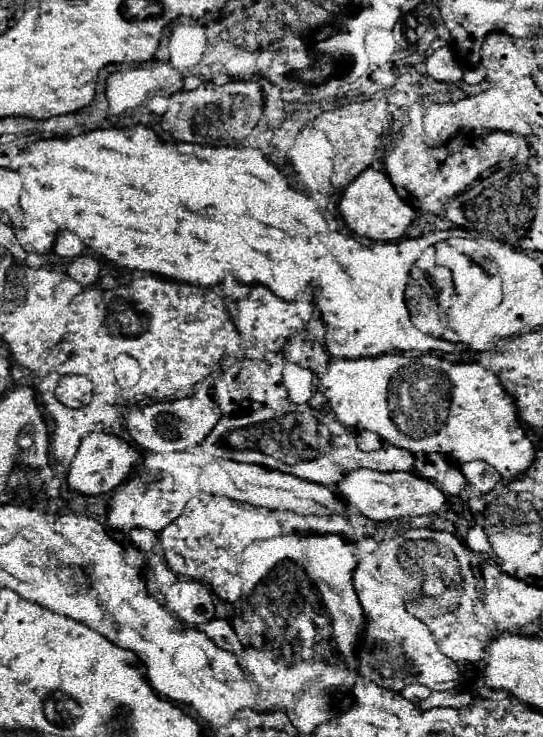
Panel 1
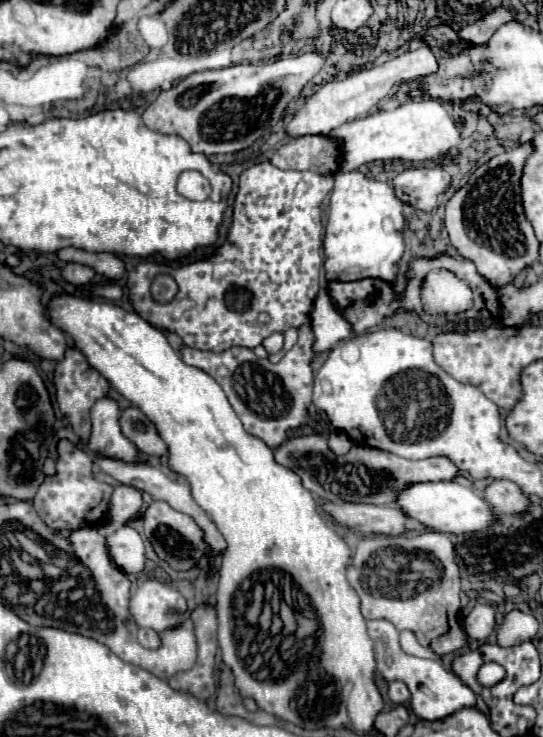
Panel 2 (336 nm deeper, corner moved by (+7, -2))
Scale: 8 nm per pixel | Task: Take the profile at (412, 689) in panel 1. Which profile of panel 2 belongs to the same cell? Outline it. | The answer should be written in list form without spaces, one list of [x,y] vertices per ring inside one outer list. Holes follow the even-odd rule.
[[[390,682],[388,684],[388,698],[394,702],[394,704],[406,704],[410,700],[410,690],[406,688],[404,682]]]

